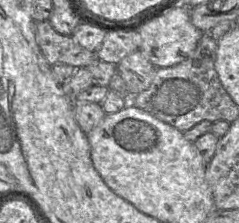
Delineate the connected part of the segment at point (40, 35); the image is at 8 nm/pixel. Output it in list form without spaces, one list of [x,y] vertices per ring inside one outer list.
[[[49,21],[35,23],[35,37],[43,56],[51,66],[63,63],[81,68],[100,60],[96,51],[85,49],[72,36],[57,33]]]

